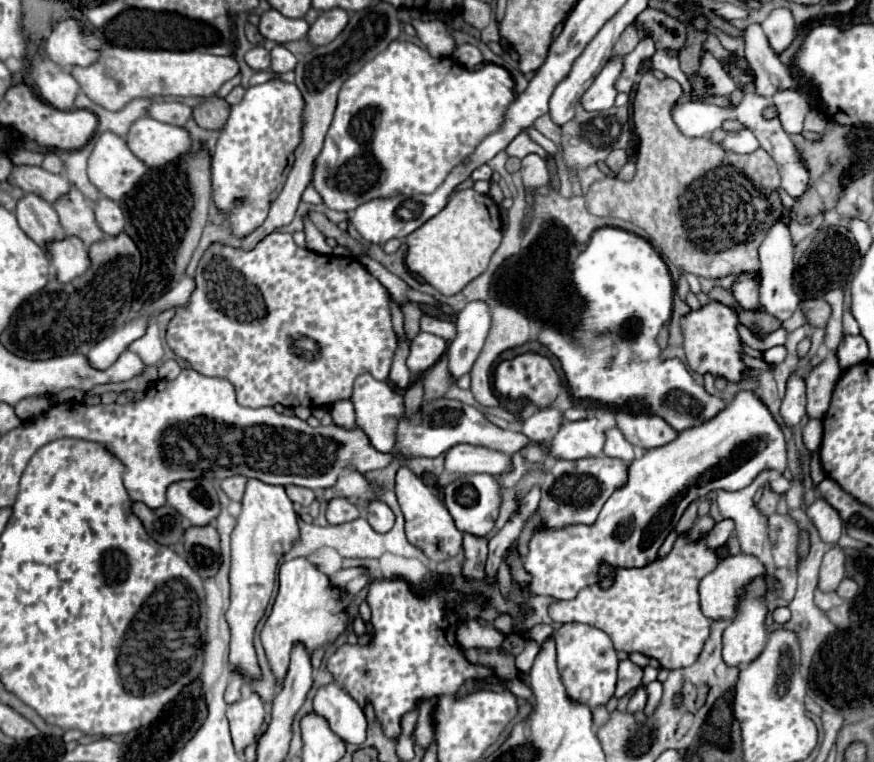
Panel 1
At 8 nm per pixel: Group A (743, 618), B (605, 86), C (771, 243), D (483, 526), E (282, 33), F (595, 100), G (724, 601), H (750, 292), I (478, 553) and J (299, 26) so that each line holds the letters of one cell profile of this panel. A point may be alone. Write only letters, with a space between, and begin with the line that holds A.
A
B F
C
D
E J
G
H
I

